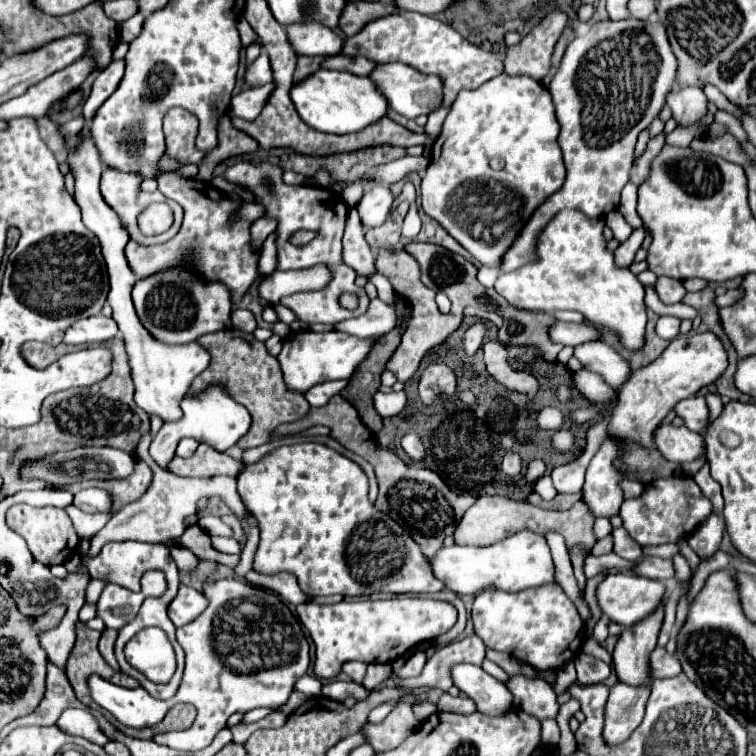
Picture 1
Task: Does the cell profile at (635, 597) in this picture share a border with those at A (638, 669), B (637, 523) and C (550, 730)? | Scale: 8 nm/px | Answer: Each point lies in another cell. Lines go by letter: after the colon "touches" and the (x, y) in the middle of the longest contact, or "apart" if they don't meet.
A: touches (643, 618)
B: apart
C: apart

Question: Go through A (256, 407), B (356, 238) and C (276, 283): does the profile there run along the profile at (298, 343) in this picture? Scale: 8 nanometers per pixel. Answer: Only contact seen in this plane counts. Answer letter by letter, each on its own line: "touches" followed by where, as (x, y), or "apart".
A: touches (284, 381)
B: apart
C: apart

